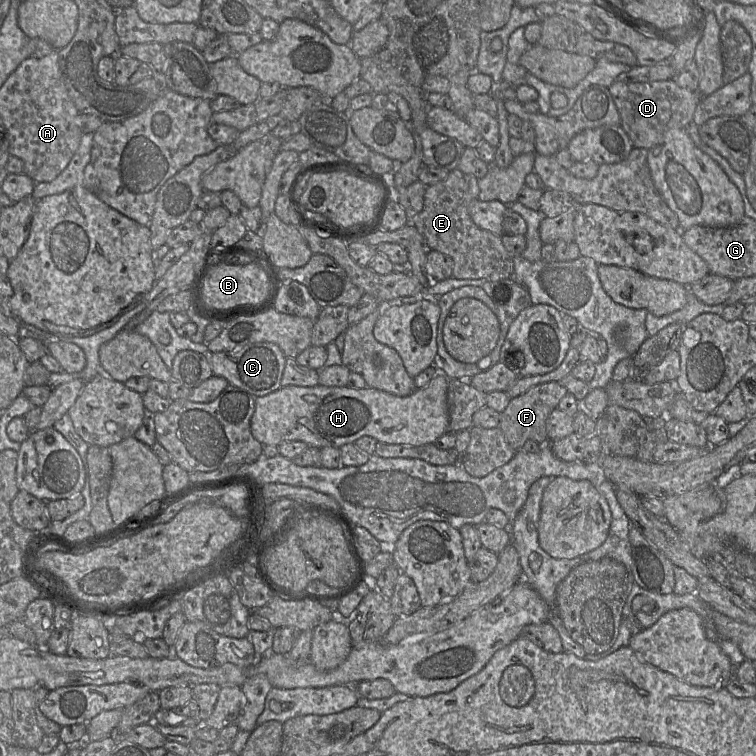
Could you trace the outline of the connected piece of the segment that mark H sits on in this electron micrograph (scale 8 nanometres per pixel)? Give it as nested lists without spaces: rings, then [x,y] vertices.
[[[438,373],[429,384],[405,397],[374,388],[286,386],[255,398],[255,411],[250,429],[264,445],[302,441],[316,448],[340,448],[363,436],[378,442],[402,446],[423,446],[434,442],[449,430],[447,390],[449,379]]]

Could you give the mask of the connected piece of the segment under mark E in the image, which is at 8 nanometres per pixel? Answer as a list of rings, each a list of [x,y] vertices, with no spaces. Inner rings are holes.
[[[458,168],[449,171],[445,180],[426,187],[423,209],[409,221],[409,225],[414,225],[424,237],[428,249],[439,251],[453,260],[453,278],[460,280],[484,279],[487,281],[513,278],[513,257],[503,246],[501,236],[478,227],[469,215],[469,205],[474,200],[479,199],[478,180],[472,175],[463,173]]]

